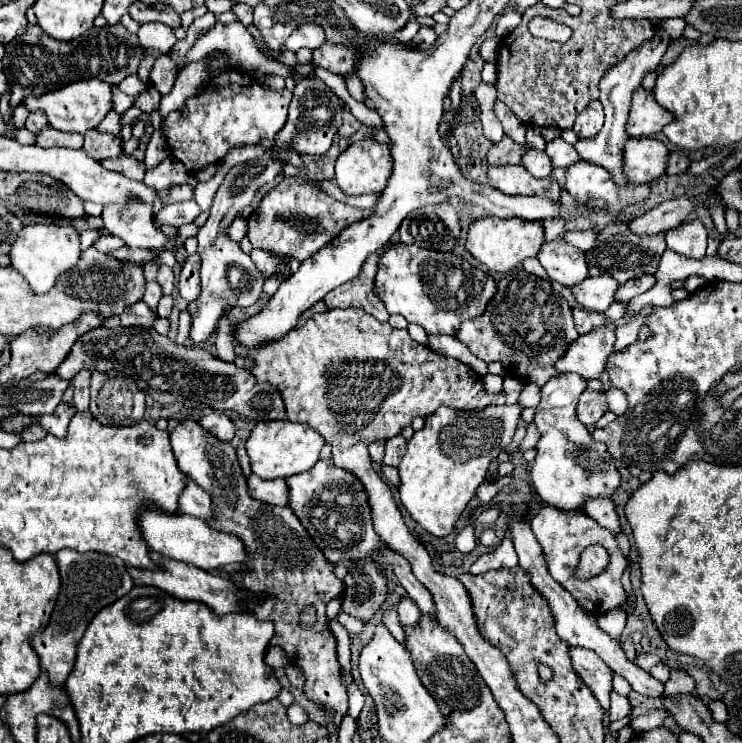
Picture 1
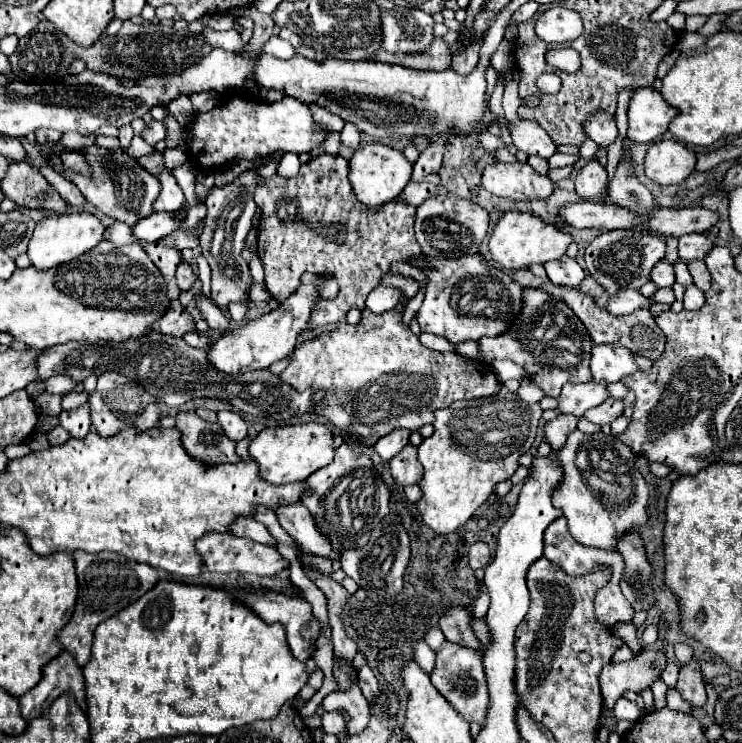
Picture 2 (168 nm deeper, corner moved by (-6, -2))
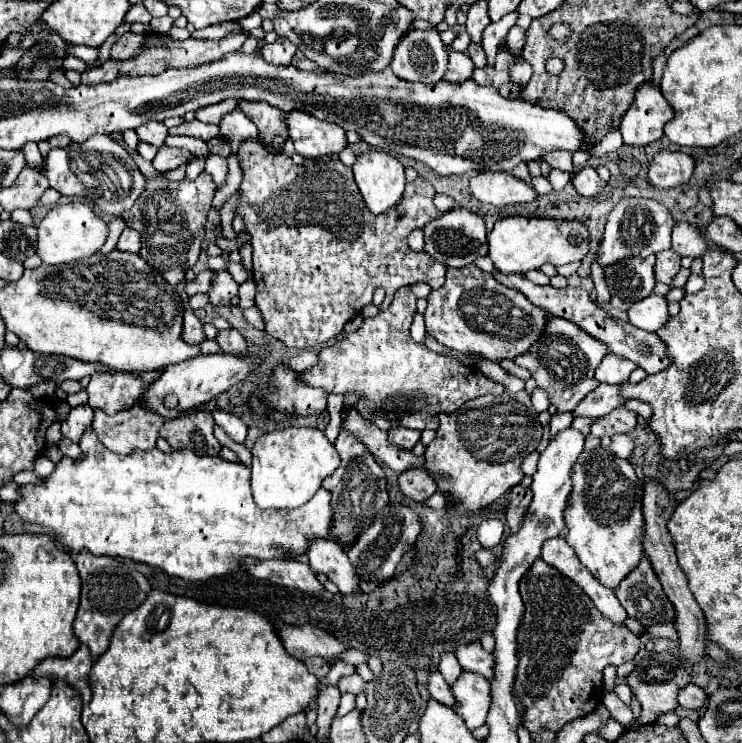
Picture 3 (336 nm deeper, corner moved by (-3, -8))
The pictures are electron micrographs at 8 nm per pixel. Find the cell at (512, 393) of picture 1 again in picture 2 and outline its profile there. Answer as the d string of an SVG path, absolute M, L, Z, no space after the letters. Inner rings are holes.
M522 379L522 385L520 385L520 389L518 389L518 395L520 395L520 399L524 399L526 403L530 401L530 403L538 403L542 397L544 397L544 393L530 381L530 379Z

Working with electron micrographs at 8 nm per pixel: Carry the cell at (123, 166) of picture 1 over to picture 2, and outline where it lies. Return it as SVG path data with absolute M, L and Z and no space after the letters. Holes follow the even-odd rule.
M160 151L150 153L150 155L142 157L142 159L138 159L138 163L142 163L142 167L146 167L146 171L150 171L152 175L160 175L160 171L166 169L164 167L164 157L162 157Z

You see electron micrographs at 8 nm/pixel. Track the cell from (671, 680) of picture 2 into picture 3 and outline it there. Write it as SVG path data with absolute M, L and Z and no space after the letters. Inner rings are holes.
M691 683L691 685L685 685L683 689L679 689L677 699L679 699L679 705L681 707L699 709L703 705L703 701L705 701L705 693L703 693L701 687L697 687L697 685Z

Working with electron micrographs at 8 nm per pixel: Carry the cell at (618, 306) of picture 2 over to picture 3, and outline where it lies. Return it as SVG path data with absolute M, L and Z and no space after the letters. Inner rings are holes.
M659 295L645 297L643 301L637 301L635 305L631 305L627 309L627 315L635 327L645 331L657 331L669 319L667 301L665 297L659 297Z

